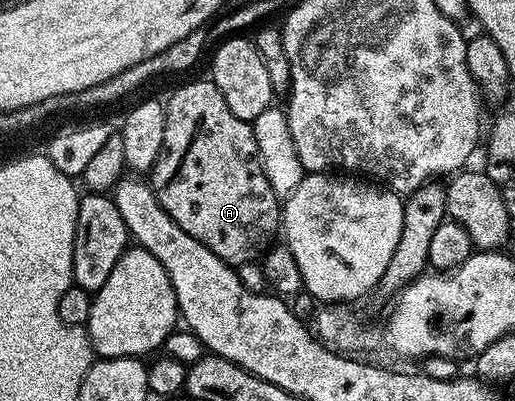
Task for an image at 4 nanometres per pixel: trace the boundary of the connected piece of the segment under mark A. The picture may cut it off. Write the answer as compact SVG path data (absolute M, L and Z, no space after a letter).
M210 80L187 82L184 86L177 87L172 92L171 99L166 99L165 105L167 108L165 112L165 140L161 144L161 152L157 156L154 168L149 171L151 190L157 196L161 208L165 208L165 212L169 212L169 216L173 216L173 220L177 220L177 228L189 232L189 236L193 236L193 240L201 240L201 244L205 244L205 248L209 248L209 252L213 252L213 256L225 260L230 266L238 268L262 259L276 241L275 233L276 236L280 233L281 202L263 171L263 165L259 159L259 149L257 148L257 136L253 136L251 123L233 116L229 104L225 104L225 96L221 96L221 92L215 87L215 83Z

